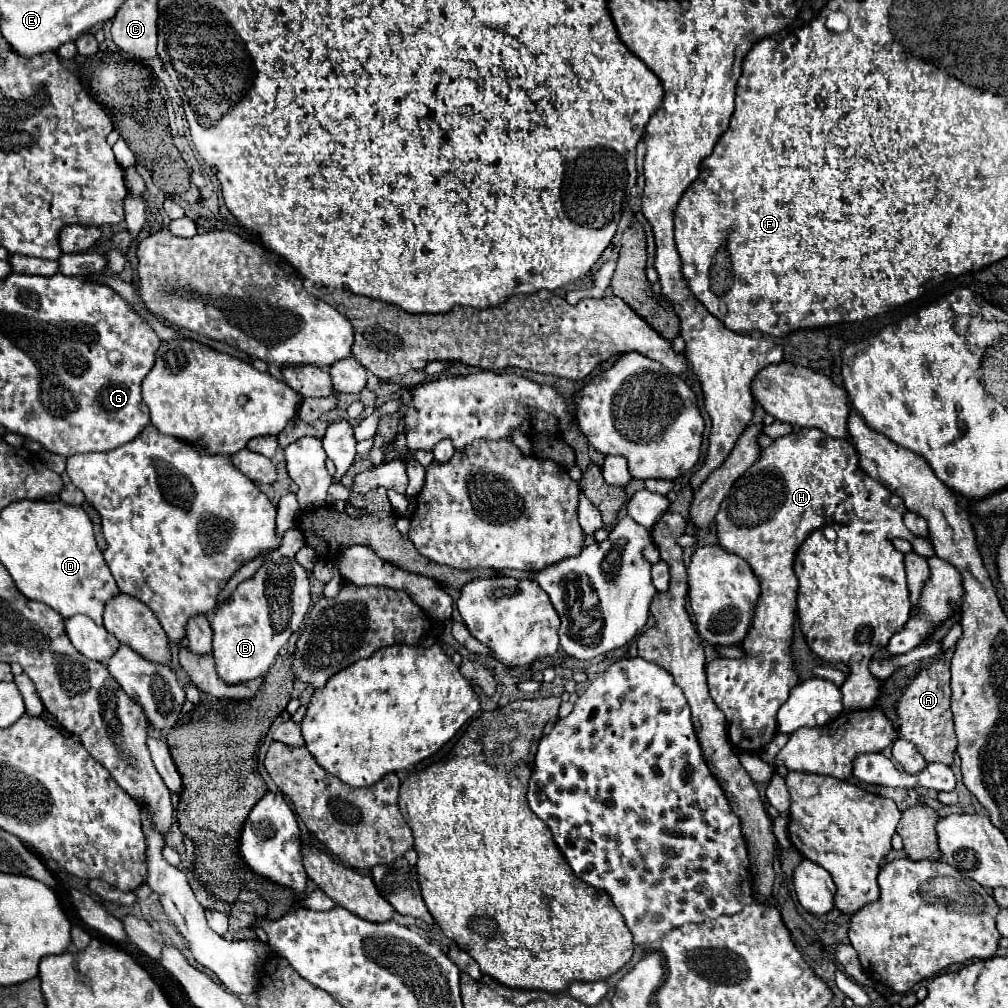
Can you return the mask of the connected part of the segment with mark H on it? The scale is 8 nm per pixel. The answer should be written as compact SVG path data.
M798 429L786 437L776 439L770 447L760 451L760 459L734 483L734 487L722 501L720 511L716 515L718 543L724 549L742 555L742 559L750 563L750 567L760 579L762 593L756 605L756 613L754 613L754 621L748 631L748 637L742 643L746 657L744 659L714 659L706 667L706 675L708 675L710 697L714 699L718 709L726 715L728 735L738 751L760 751L762 745L774 737L776 711L788 699L790 689L798 683L798 675L792 669L792 657L790 657L792 623L794 623L796 591L798 591L798 579L794 573L794 557L796 557L798 547L804 543L804 539L812 531L820 527L826 527L832 523L854 525L858 521L864 525L864 531L880 529L880 535L884 535L890 541L896 537L902 537L910 541L914 553L922 557L934 557L934 547L930 539L928 537L920 539L918 535L912 535L906 529L902 521L904 513L906 513L904 501L860 469L854 445L848 439L828 437L820 429Z

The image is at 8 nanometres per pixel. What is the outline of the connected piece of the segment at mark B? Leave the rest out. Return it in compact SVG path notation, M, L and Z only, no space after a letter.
M290 527L284 535L282 547L266 559L252 579L242 581L232 597L214 613L210 621L214 631L214 661L218 677L224 683L238 685L266 675L280 649L286 647L290 635L304 621L304 615L310 609L310 585L308 573L294 559L302 547L302 531L298 527Z

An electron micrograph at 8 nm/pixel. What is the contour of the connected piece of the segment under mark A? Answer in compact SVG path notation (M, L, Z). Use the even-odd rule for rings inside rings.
M936 661L910 679L900 697L896 713L900 717L900 739L912 741L928 763L938 761L952 765L956 735L950 711L950 667L946 661Z

